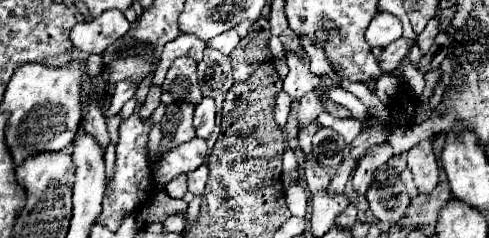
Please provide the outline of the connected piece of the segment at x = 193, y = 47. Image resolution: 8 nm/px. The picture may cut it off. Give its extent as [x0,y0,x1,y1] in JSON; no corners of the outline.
[152,35,206,86]

